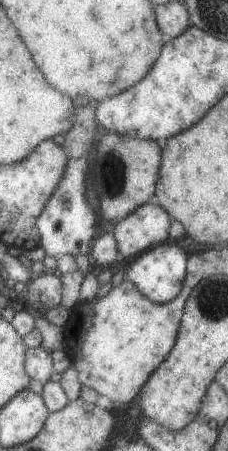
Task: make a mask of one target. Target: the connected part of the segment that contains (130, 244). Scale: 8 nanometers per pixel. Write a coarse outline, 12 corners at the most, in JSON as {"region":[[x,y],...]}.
{"region":[[154,201],[112,231],[122,258],[165,242],[169,216]]}

